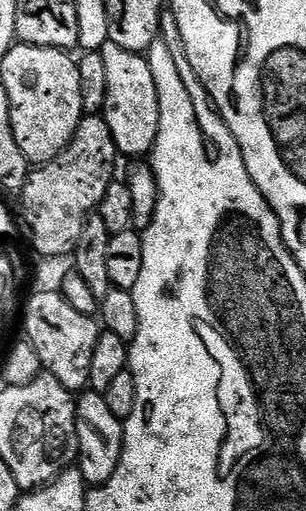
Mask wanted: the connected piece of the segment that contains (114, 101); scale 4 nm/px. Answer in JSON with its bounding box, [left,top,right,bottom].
[101,42,159,156]

